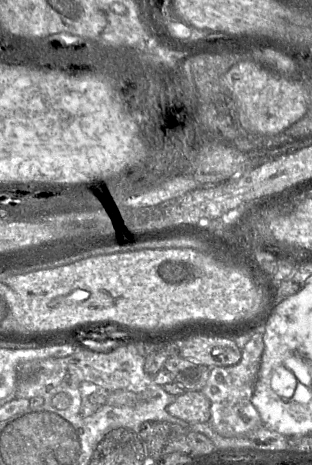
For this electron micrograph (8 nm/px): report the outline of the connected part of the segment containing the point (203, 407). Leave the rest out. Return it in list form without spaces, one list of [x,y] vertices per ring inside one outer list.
[[[187,390],[176,396],[167,406],[167,412],[189,423],[204,423],[209,421],[211,406],[202,391]]]

